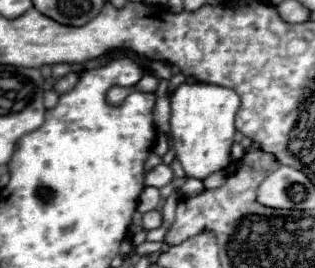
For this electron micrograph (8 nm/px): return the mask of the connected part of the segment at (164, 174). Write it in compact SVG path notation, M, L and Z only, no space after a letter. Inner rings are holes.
M161 163L161 165L157 165L157 167L153 167L151 171L145 173L143 185L145 185L145 187L163 187L163 185L167 185L171 179L173 179L171 167L165 165L165 163Z

